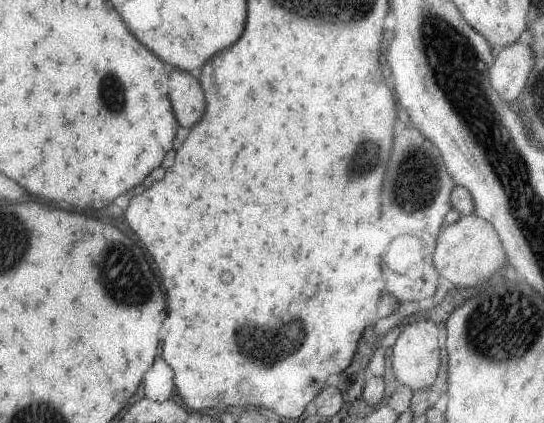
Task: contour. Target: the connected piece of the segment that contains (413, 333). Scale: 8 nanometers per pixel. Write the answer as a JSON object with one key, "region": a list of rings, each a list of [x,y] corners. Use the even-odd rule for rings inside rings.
{"region":[[[420,319],[412,324],[406,324],[404,330],[401,330],[399,338],[395,341],[392,348],[389,349],[392,364],[397,381],[404,386],[409,386],[411,390],[424,390],[435,385],[437,372],[441,366],[441,354],[439,353],[439,330],[433,321]]]}

